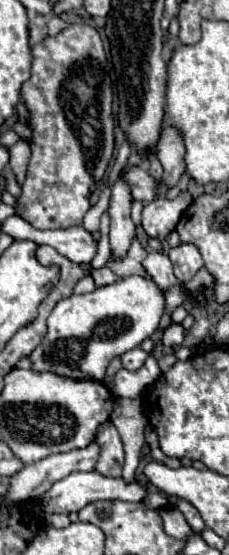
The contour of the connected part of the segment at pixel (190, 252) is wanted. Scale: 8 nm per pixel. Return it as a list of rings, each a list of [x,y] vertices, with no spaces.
[[[179,245],[177,249],[171,249],[169,259],[175,267],[175,277],[179,281],[189,281],[203,267],[201,253],[195,245]]]

